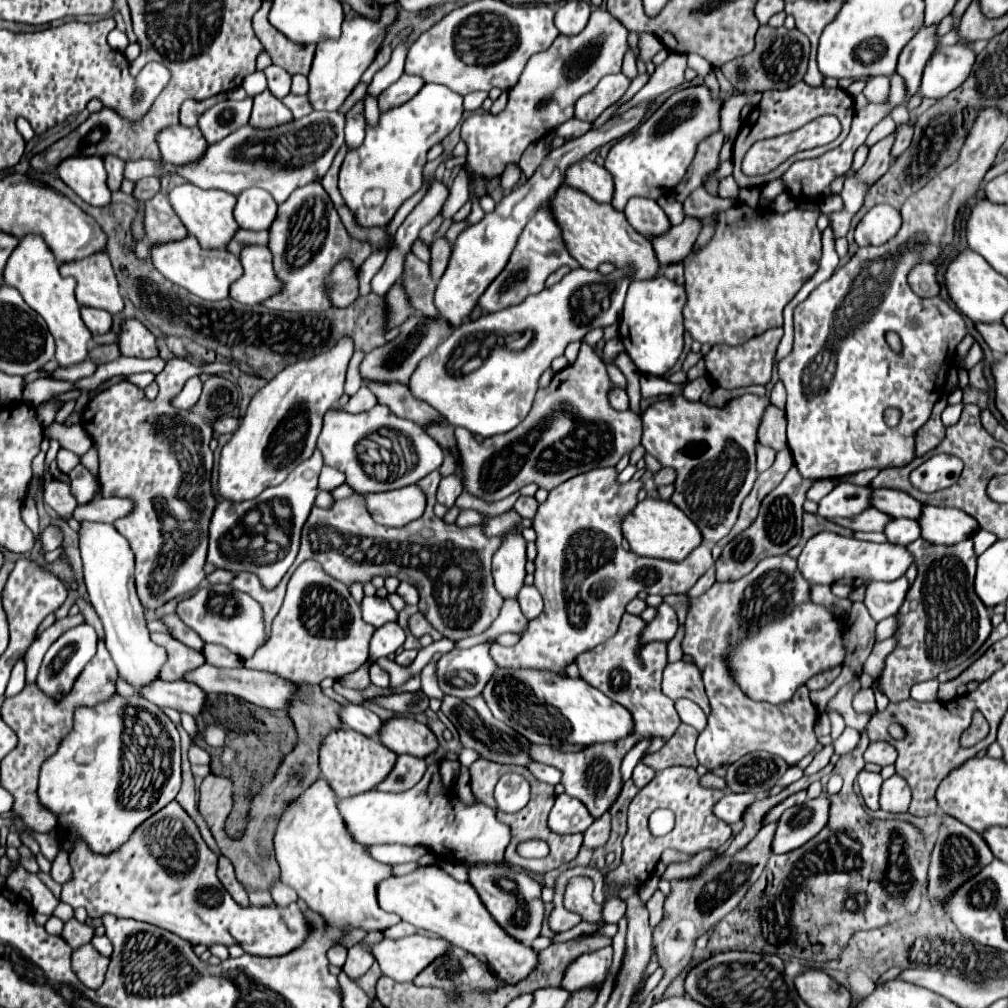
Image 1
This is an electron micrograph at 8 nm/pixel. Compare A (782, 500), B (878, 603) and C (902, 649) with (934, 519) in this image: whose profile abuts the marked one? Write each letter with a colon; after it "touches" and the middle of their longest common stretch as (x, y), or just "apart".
A: apart
B: apart
C: touches (943, 544)

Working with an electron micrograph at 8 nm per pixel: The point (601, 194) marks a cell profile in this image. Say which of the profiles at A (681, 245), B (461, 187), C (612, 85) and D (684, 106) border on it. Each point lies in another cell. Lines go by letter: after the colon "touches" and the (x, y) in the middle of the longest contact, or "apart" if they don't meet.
A: apart
B: apart
C: apart
D: touches (613, 181)

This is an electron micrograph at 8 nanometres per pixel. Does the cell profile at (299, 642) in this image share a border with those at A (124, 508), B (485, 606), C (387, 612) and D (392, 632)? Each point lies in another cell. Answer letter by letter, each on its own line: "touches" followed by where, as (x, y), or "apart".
A: apart
B: touches (289, 579)
C: touches (363, 619)
D: touches (369, 643)

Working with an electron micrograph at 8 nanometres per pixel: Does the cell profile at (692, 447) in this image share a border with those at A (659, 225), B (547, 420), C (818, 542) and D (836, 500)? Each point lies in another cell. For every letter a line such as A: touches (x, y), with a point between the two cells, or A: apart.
A: apart
B: touches (641, 429)
C: apart
D: apart

